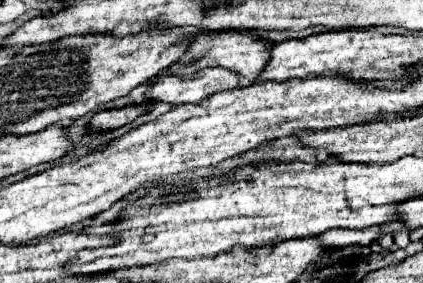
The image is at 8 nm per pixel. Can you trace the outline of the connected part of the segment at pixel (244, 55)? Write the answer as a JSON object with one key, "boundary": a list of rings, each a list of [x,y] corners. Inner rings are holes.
{"boundary":[[[227,30],[227,32],[199,32],[191,38],[191,44],[187,46],[181,60],[169,66],[169,72],[177,74],[177,76],[189,76],[191,72],[197,72],[199,68],[221,66],[221,68],[239,72],[247,80],[247,84],[251,84],[251,80],[255,80],[255,76],[263,70],[263,64],[267,64],[269,48],[271,48],[271,42],[265,42],[265,40],[259,40],[253,36],[245,36],[241,32],[231,32],[231,30]]]}

